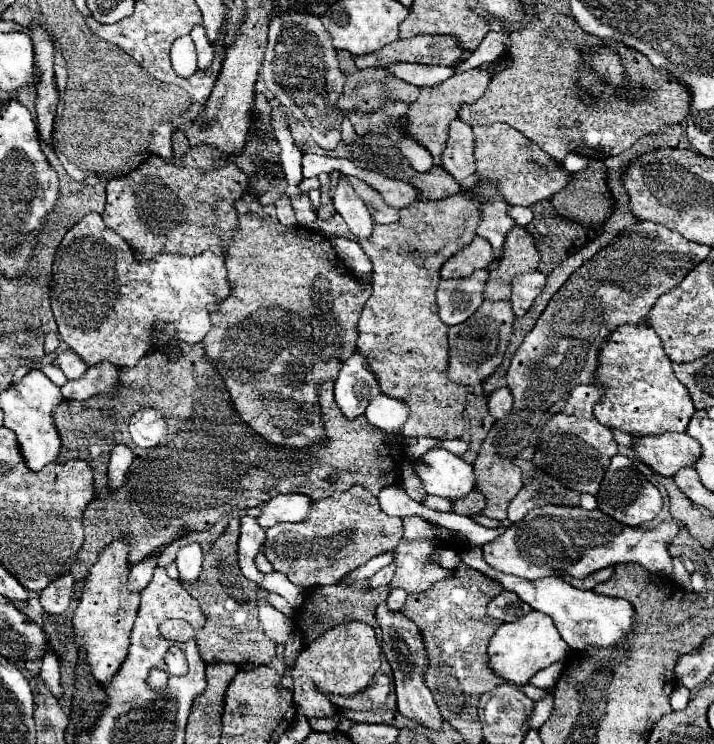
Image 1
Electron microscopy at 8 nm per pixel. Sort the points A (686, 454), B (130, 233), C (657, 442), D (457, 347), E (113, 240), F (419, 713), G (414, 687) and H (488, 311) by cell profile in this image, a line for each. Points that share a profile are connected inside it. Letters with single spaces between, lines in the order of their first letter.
A C
B
D H
E
F G

